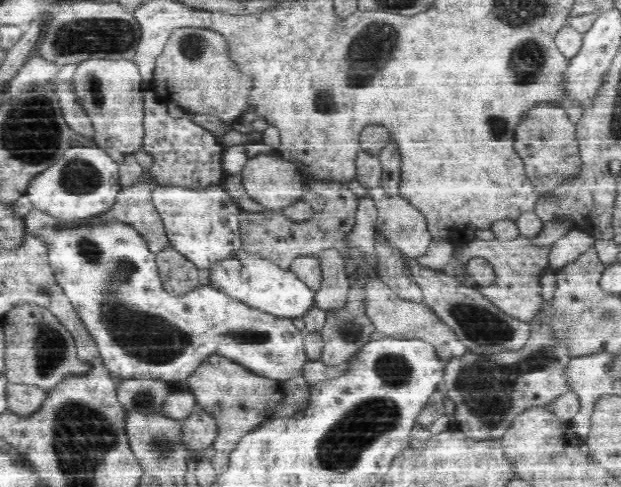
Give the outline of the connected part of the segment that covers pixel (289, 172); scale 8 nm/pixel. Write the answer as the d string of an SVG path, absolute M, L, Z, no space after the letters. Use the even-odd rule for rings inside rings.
M277 152L260 153L253 158L249 158L244 171L240 173L242 183L248 194L256 199L258 203L264 204L270 211L280 211L283 207L292 205L302 200L306 187L299 171L300 165L296 165L290 160L284 159Z

